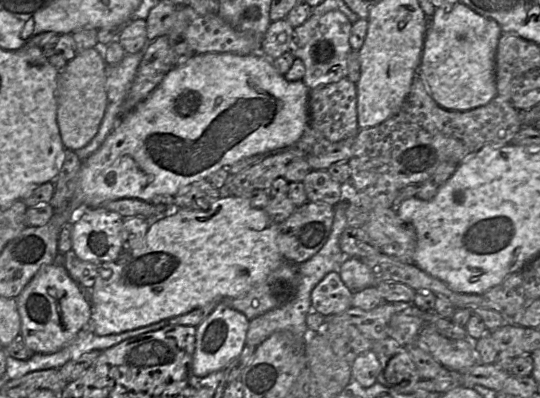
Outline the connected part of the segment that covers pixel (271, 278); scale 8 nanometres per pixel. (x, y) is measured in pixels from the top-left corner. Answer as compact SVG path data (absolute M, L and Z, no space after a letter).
M284 261L246 295L238 298L224 298L222 301L252 320L292 301L296 296L298 285L298 264Z

